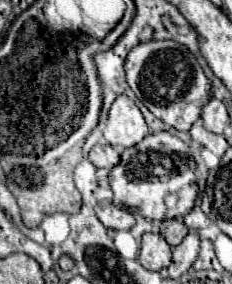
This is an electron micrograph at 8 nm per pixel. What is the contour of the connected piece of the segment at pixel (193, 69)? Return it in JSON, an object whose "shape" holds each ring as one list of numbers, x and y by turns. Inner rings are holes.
{"shape":[[150,40,134,46,126,58,126,82,136,98,162,122,176,130,190,130,200,110,212,98,212,84,186,46,172,40]]}

